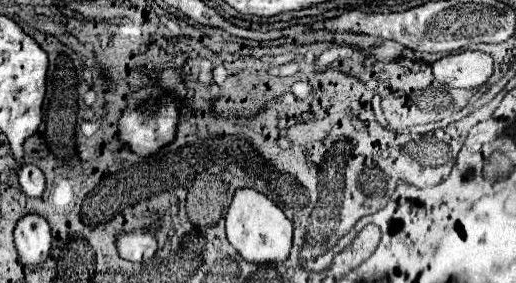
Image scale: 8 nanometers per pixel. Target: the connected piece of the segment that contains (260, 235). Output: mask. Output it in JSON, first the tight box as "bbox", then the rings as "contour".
{"bbox":[226,190,292,264],"contour":[[[236,190],[234,200],[226,212],[228,242],[250,264],[278,264],[286,262],[292,246],[292,222],[284,212],[258,190]]]}

